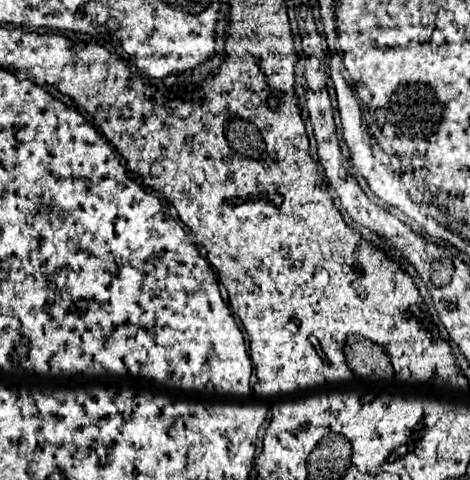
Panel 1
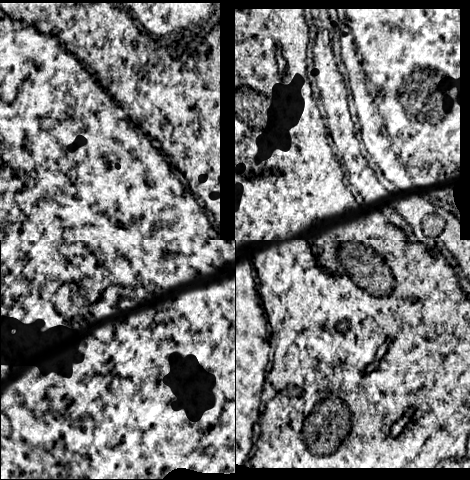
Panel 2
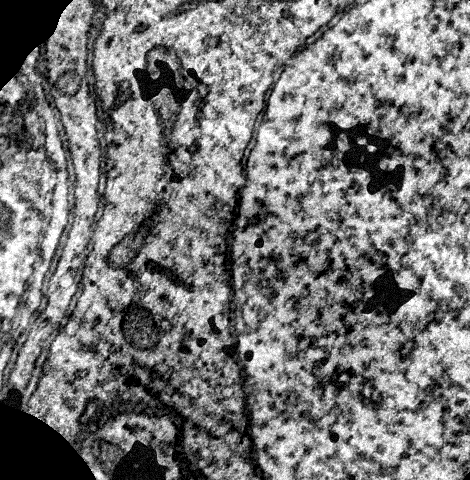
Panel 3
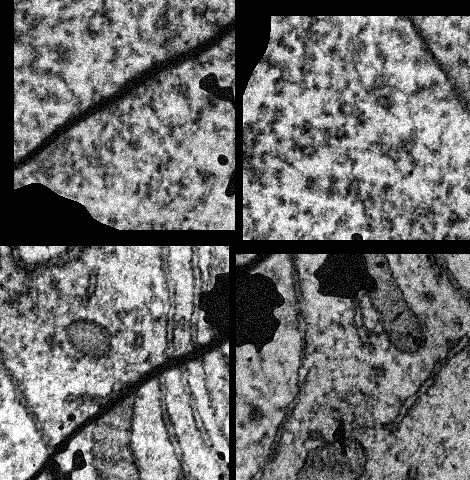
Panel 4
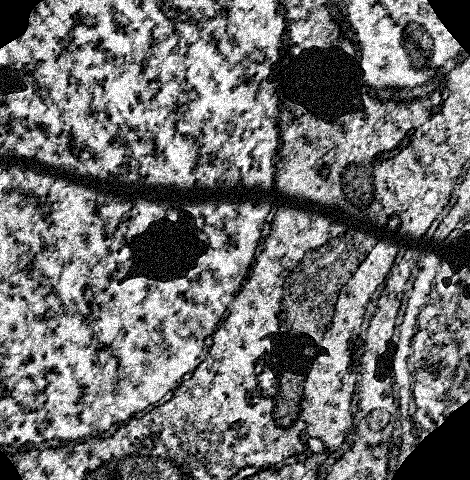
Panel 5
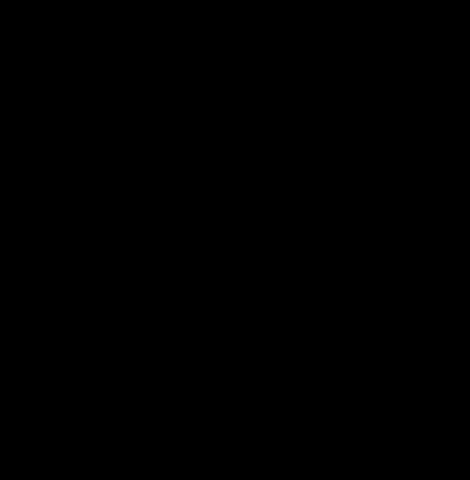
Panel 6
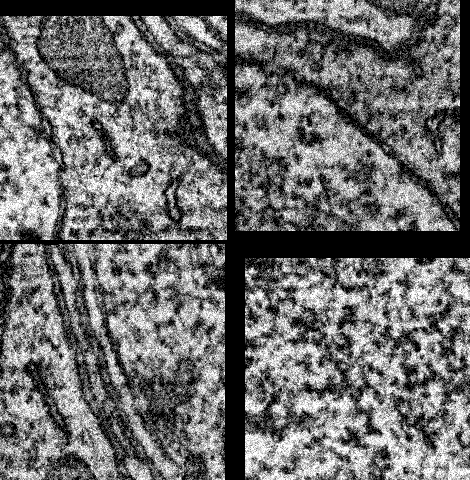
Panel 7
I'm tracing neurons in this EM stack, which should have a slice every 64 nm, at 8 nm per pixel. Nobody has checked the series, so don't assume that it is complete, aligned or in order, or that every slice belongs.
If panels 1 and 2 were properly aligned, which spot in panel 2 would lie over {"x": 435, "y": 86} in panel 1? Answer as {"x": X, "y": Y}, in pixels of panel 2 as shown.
{"x": 448, "y": 71}

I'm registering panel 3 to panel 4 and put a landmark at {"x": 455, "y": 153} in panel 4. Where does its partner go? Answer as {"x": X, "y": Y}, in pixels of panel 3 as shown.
{"x": 269, "y": 334}

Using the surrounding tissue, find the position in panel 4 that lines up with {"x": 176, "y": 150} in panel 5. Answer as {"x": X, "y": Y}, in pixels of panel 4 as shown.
{"x": 398, "y": 177}

